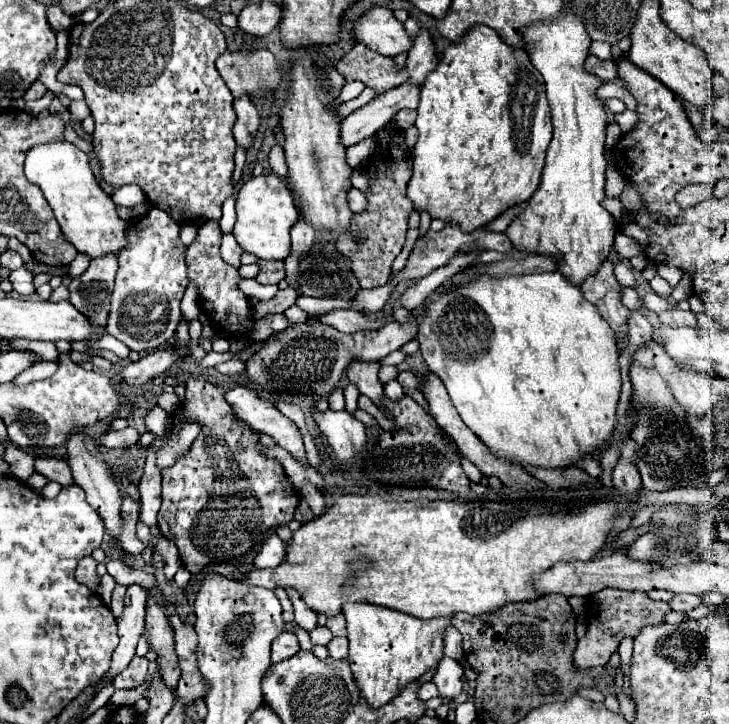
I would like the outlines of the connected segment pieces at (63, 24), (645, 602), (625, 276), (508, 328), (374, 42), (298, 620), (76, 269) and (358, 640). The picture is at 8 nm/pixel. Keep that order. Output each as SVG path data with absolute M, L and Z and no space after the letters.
M53 2L53 8L47 8L47 20L51 22L51 28L53 32L59 32L59 30L67 30L71 28L77 20L73 20L71 16L63 14L61 8L59 8L59 2Z
M605 588L593 594L589 598L589 608L591 624L587 626L585 638L577 642L575 650L575 666L581 670L605 666L625 636L635 638L641 628L663 624L665 614L671 612L671 606L667 602L652 600L645 592L619 592L619 588Z
M619 262L615 266L615 276L617 276L617 282L623 286L623 288L637 288L637 282L633 278L633 272L629 268L629 264L625 262Z
M543 272L543 274L529 274L529 276L505 276L505 278L479 276L479 280L471 280L469 284L459 286L459 288L453 288L453 290L449 290L449 292L431 292L429 298L427 298L427 302L429 302L429 306L427 306L425 314L421 316L419 334L417 334L417 340L419 340L419 344L421 344L419 350L421 350L421 354L423 354L423 358L425 358L427 366L429 366L429 370L435 372L435 374L443 380L443 384L445 384L449 396L451 396L451 400L453 400L453 404L455 404L459 416L463 418L463 422L479 436L479 440L483 440L483 444L487 446L489 452L495 452L495 456L503 456L503 460L507 460L507 462L511 462L511 464L517 464L517 466L535 466L535 468L549 468L549 470L555 470L555 468L557 468L557 470L565 470L565 468L575 466L575 462L581 460L583 456L597 456L599 448L603 446L603 440L607 440L607 436L611 436L611 432L615 432L615 426L617 426L617 416L615 416L615 412L617 412L617 404L619 404L619 396L621 396L621 370L619 370L619 352L617 352L619 348L617 348L615 340L611 340L611 326L599 316L597 308L583 298L583 294L581 294L579 288L575 288L573 284L569 284L569 282L565 280L565 276L559 274L559 272Z
M383 6L371 8L357 20L355 38L387 58L407 54L413 46L413 38L405 32L403 24Z
M287 590L287 594L289 594L293 608L295 608L295 624L301 626L303 630L311 632L317 626L317 614L305 606L305 602L299 598L299 594L295 590Z
M79 254L79 256L73 260L73 264L69 266L69 276L71 276L71 278L81 276L81 272L87 270L87 266L89 266L89 258L87 258L85 254Z
M345 604L343 616L347 618L349 666L361 698L371 708L389 704L407 684L419 680L443 658L443 632L451 624L447 616L421 620L375 604Z

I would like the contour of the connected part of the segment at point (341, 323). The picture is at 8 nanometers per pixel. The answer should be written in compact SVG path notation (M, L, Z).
M335 310L335 312L327 312L327 316L319 318L323 324L337 328L343 334L353 334L357 330L375 330L379 326L383 326L387 320L393 320L393 316L385 318L385 320L367 320L363 314L355 312L355 310Z

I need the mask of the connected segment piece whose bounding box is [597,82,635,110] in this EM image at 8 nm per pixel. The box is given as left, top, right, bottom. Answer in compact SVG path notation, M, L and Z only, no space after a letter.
M607 82L601 88L597 88L597 96L601 100L605 100L605 98L619 98L627 106L627 110L635 110L635 98L627 92L625 86L621 86L617 82Z

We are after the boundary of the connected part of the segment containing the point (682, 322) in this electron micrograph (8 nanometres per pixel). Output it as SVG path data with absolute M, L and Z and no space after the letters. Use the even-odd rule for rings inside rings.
M673 308L669 312L659 314L659 320L663 324L667 324L667 326L699 326L699 322L697 322L697 318L695 318L693 312L689 312L689 310L683 312L679 308Z

